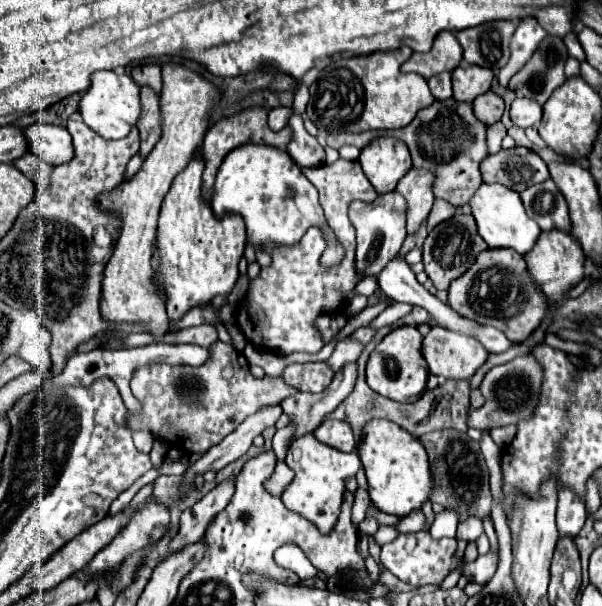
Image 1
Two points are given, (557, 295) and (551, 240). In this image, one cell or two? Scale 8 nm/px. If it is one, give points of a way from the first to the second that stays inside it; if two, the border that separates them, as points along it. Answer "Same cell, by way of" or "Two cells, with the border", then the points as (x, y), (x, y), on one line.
Same cell, by way of (569, 273)

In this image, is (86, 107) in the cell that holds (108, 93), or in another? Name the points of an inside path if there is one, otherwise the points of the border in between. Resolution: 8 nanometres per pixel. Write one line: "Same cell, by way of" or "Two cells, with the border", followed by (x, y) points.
Same cell, by way of (106, 99)

